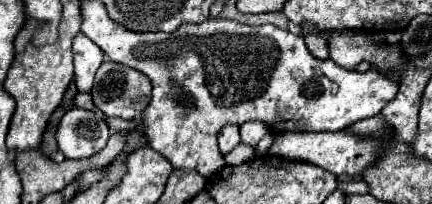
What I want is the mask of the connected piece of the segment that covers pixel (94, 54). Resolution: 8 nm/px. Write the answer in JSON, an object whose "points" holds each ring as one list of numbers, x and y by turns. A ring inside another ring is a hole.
{"points":[[83,33,73,41,73,63,75,63,75,85,79,93,89,93,93,87,95,71,103,63,103,51]]}

